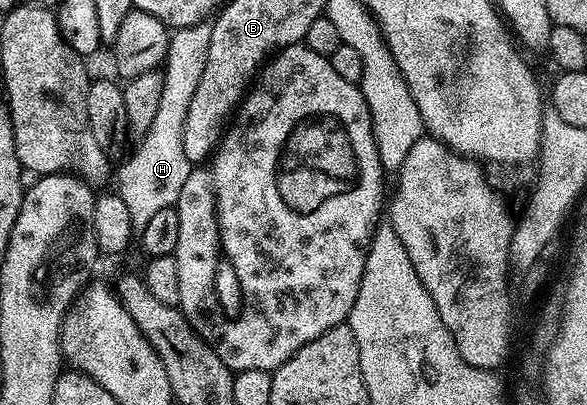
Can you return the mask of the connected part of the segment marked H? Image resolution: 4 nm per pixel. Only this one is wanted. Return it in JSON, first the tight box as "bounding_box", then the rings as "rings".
{"bounding_box":[117,24,212,230],"rings":[[[207,24],[195,25],[176,29],[171,35],[170,44],[167,47],[166,58],[162,67],[161,99],[153,118],[153,125],[140,139],[137,154],[133,155],[119,170],[117,174],[117,194],[128,207],[129,216],[137,230],[143,229],[160,210],[174,207],[181,194],[181,188],[188,180],[193,166],[184,155],[184,124],[185,115],[188,114],[190,99],[197,90],[201,73],[205,68],[205,59],[208,57],[209,38],[212,37],[211,27]]]}

